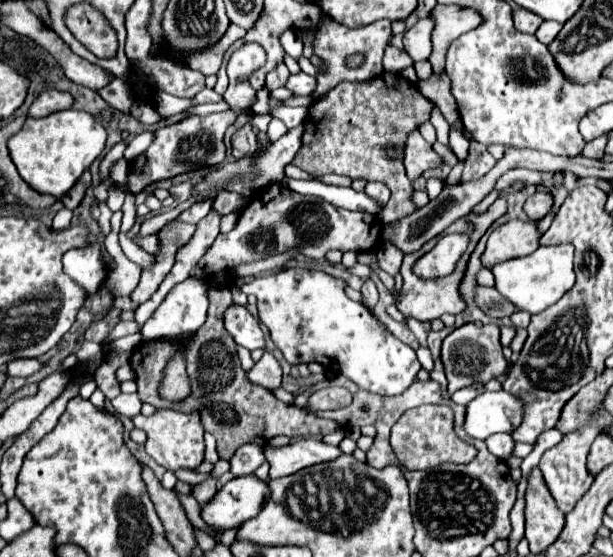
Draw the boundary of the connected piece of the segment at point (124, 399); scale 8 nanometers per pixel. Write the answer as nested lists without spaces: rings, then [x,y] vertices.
[[[121,393],[119,397],[115,397],[111,401],[111,405],[115,407],[117,413],[127,415],[127,417],[139,415],[139,411],[141,411],[141,399],[137,395],[125,395],[125,393]]]

